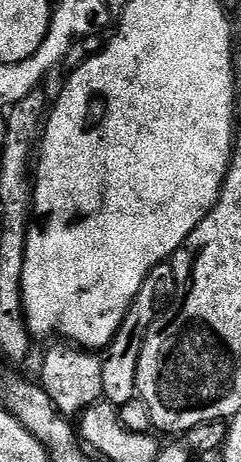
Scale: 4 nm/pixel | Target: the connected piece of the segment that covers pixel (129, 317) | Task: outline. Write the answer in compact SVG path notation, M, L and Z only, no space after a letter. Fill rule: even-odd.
M171 261L158 264L146 276L142 288L138 288L138 292L134 296L134 304L130 304L130 308L118 328L118 332L114 332L114 340L110 340L110 344L103 351L103 401L114 404L119 408L130 404L130 400L138 397L136 393L136 389L138 388L138 360L142 360L142 344L146 344L146 336L150 332L150 328L155 324L162 307L175 293L176 277L174 276L174 268Z

